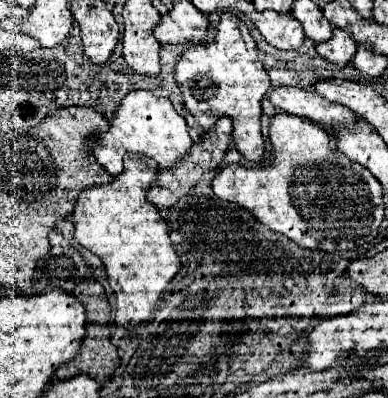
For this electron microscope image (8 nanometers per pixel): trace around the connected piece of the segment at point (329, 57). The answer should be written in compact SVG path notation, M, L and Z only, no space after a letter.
M334 29L330 41L316 45L316 53L334 65L346 65L356 53L356 43L344 29Z

